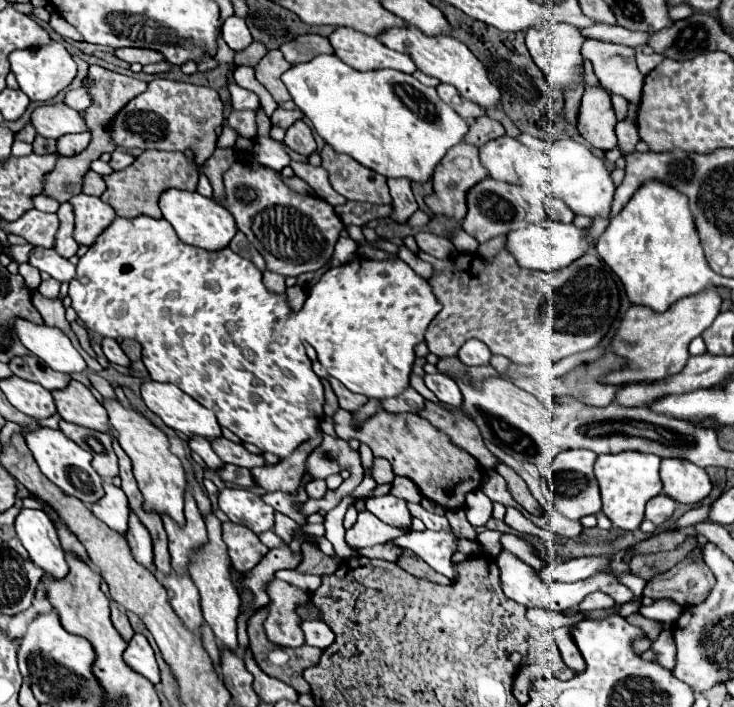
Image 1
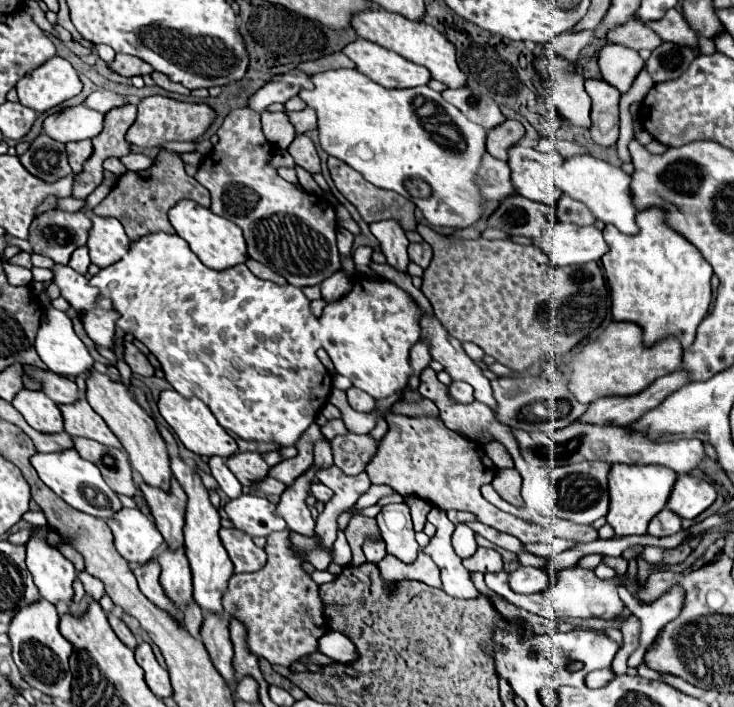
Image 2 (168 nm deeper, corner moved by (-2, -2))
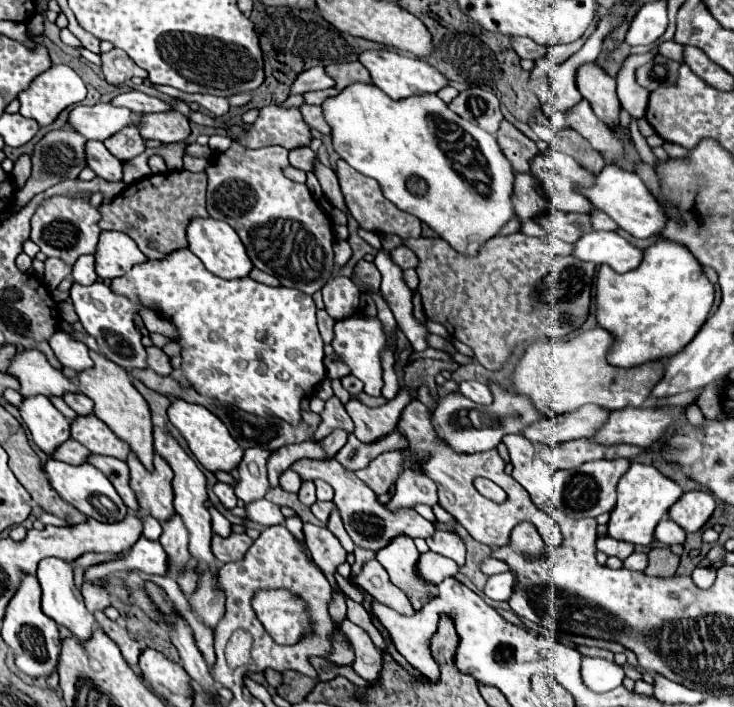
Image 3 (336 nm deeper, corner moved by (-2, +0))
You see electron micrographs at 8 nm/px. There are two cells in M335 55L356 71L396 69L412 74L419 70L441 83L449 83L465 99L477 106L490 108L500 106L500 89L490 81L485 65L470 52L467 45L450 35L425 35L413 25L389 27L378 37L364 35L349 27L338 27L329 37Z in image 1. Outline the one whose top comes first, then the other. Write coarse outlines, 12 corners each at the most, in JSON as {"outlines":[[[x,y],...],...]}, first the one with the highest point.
{"outlines":[[[413,25],[377,37],[477,106],[500,89],[467,45]],[[349,27],[329,37],[335,55],[356,71],[412,74],[409,55]]]}

